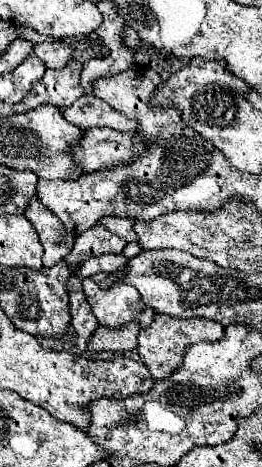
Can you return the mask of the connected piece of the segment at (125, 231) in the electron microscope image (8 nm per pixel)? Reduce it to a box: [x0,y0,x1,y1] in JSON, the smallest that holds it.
[101,217,137,241]

